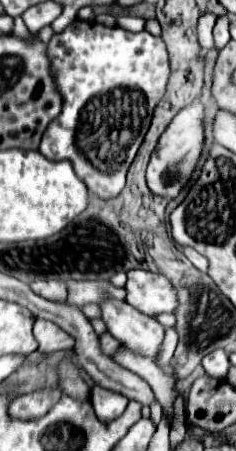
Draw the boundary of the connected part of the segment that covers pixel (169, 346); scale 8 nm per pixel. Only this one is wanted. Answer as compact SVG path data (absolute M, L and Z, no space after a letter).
M168 328L165 331L164 340L158 356L158 365L163 366L171 361L177 344L178 334L174 328Z

